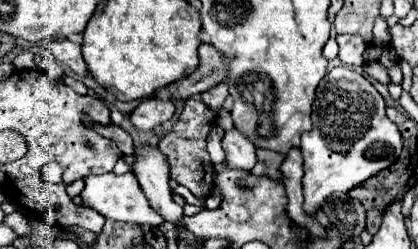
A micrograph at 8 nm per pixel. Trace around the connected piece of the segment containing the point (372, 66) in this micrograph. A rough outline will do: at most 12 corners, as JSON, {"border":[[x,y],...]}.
{"border":[[378,60],[366,61],[363,69],[378,82],[389,86],[387,69]]}

